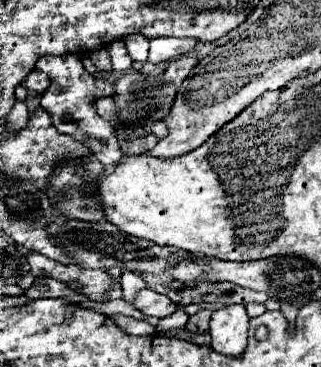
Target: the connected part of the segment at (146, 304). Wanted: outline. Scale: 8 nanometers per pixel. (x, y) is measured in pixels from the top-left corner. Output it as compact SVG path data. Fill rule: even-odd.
M151 289L139 291L131 301L131 305L139 309L143 315L153 315L153 317L165 317L175 311L175 303L169 297Z

